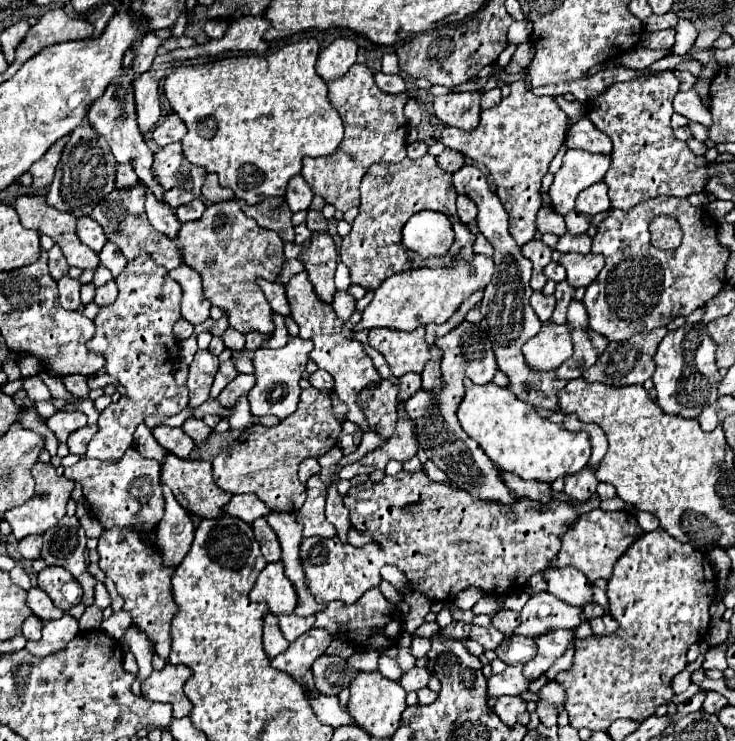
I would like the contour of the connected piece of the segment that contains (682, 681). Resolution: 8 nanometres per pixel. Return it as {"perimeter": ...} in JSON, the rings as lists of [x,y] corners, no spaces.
{"perimeter":[[[699,656],[699,658],[697,658],[695,662],[691,662],[683,672],[679,672],[679,674],[671,680],[671,690],[673,690],[675,694],[685,692],[685,690],[691,686],[691,672],[697,670],[697,668],[701,668],[701,664],[703,664],[703,656]]]}

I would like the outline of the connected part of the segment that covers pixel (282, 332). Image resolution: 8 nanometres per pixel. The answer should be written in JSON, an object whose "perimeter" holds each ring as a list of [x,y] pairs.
{"perimeter":[[[273,314],[273,318],[275,318],[275,332],[273,332],[273,338],[267,342],[267,344],[263,344],[263,346],[267,346],[267,348],[279,348],[279,346],[285,346],[285,342],[287,342],[287,328],[285,328],[285,324],[283,324],[283,316],[279,316],[279,314]]]}

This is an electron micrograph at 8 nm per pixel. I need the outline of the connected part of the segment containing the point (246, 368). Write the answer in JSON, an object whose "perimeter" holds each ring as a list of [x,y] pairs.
{"perimeter":[[[235,352],[231,360],[233,360],[233,364],[235,364],[235,368],[237,368],[239,372],[245,372],[245,374],[249,374],[249,372],[253,370],[253,366],[251,366],[251,360],[249,360],[247,356],[243,356],[241,352]]]}

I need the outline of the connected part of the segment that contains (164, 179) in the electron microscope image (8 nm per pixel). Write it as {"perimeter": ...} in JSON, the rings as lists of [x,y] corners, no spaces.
{"perimeter":[[[181,142],[167,144],[155,152],[153,172],[163,186],[163,200],[175,210],[195,198],[201,198],[201,186],[207,172],[183,158]]]}

